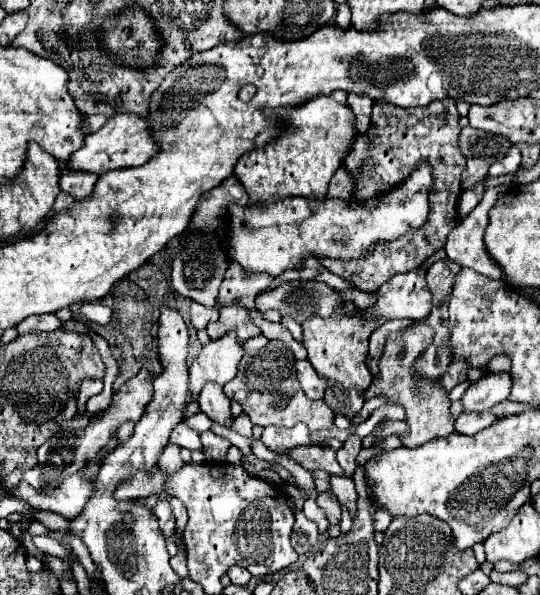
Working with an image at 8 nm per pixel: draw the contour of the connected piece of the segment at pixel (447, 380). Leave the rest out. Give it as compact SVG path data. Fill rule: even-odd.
M452 362L446 370L446 374L440 378L440 384L446 392L450 392L456 384L464 382L466 380L466 372L468 372L468 362Z

